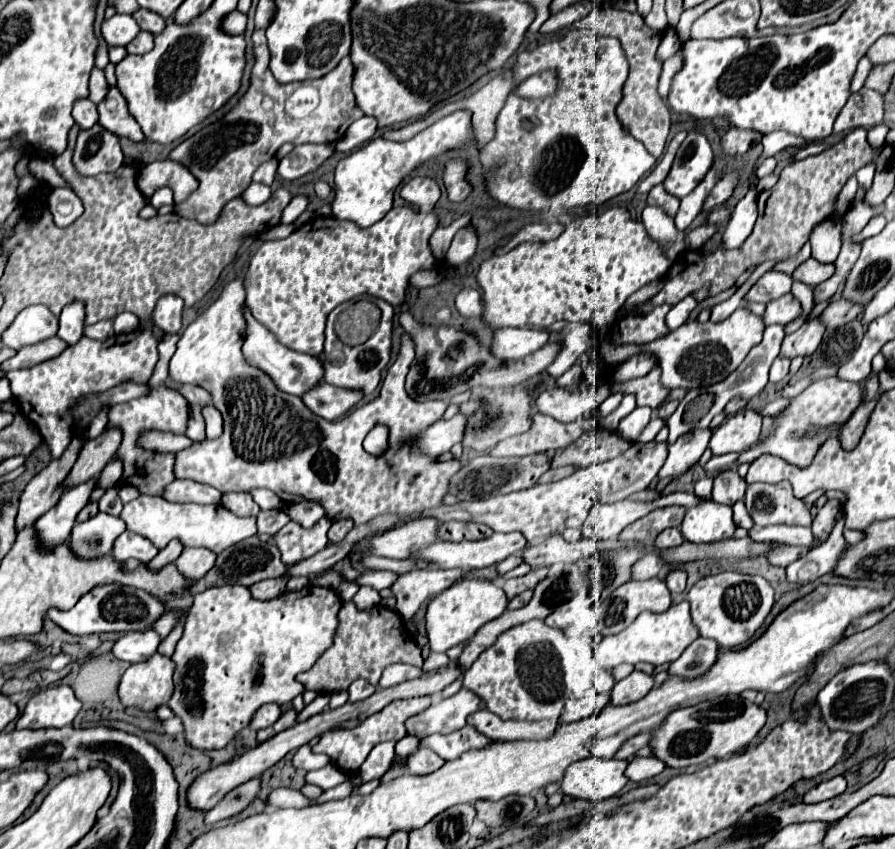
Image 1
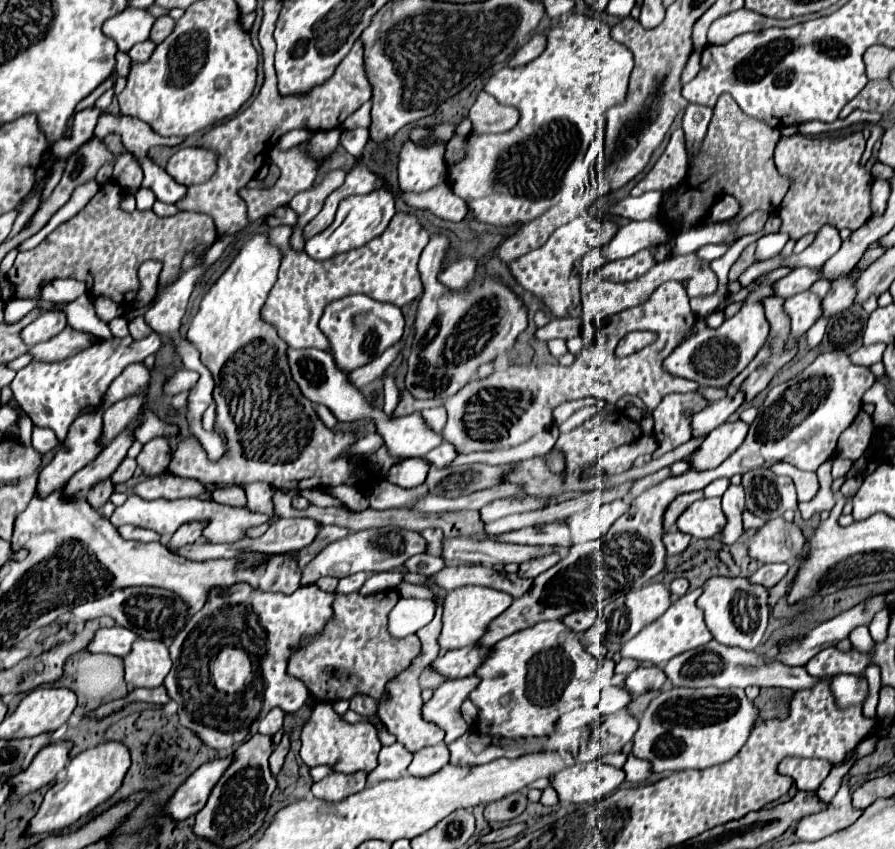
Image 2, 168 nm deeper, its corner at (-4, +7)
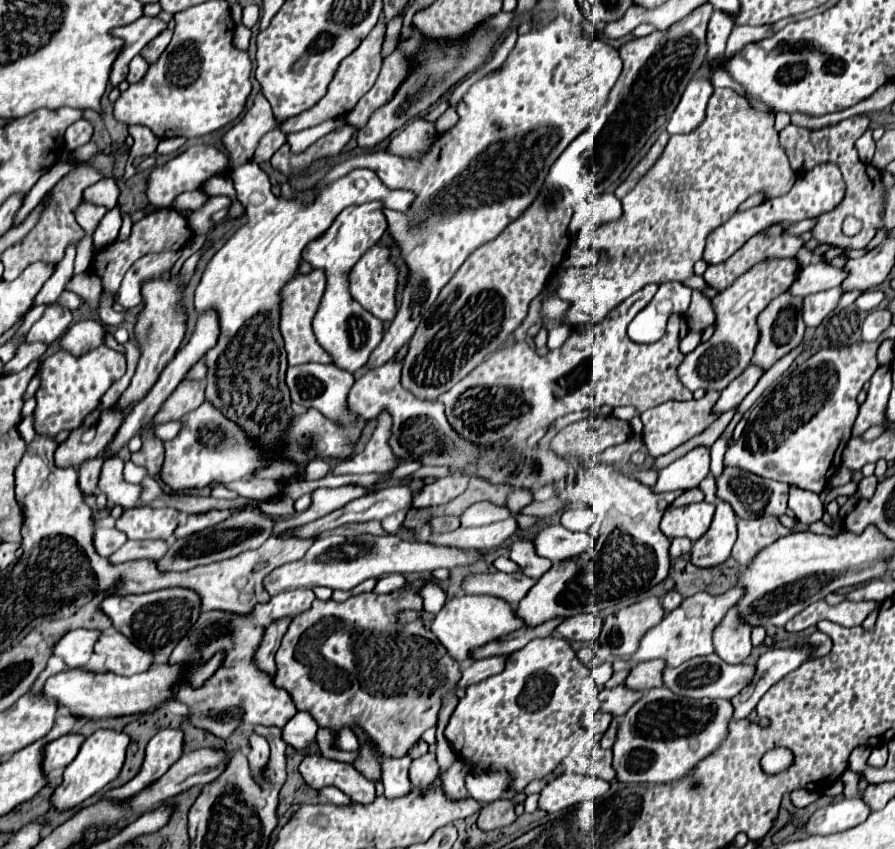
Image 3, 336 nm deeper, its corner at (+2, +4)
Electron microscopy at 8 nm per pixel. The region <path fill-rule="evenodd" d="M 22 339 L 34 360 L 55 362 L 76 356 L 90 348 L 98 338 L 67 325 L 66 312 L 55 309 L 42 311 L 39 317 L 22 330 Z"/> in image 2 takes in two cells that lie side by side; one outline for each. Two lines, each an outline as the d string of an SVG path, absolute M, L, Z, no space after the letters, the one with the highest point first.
M55 309L42 311L39 317L22 330L21 336L28 348L52 340L67 326L66 312Z
M67 325L66 328L57 334L56 337L53 337L52 340L41 342L28 351L34 360L55 362L76 356L78 352L90 348L90 346L96 342L98 342L98 338L93 336L93 334L74 330L74 328Z

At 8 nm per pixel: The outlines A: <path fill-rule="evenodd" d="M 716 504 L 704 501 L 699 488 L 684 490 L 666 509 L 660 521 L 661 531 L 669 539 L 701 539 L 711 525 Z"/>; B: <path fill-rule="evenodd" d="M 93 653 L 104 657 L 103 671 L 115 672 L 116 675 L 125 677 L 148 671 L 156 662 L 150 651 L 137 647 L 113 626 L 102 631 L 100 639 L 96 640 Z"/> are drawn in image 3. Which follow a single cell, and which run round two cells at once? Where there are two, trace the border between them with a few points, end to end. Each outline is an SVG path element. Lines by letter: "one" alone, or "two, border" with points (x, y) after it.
A: two, border (703, 501), (687, 504), (684, 507), (678, 506), (668, 509)
B: one

